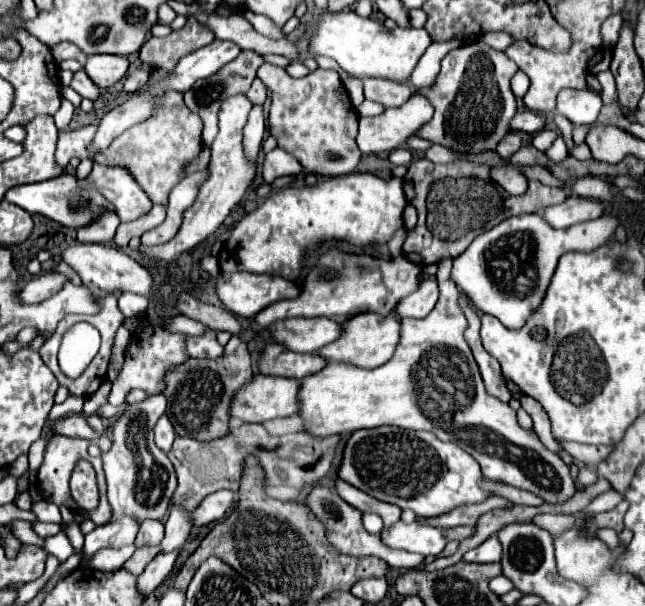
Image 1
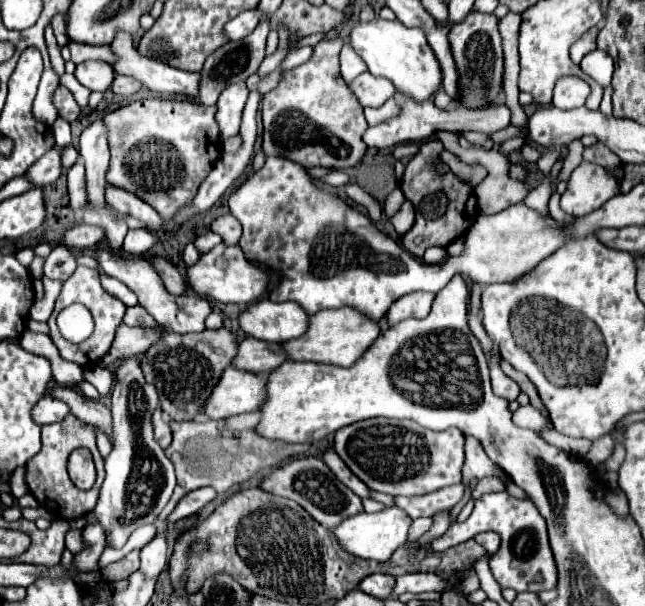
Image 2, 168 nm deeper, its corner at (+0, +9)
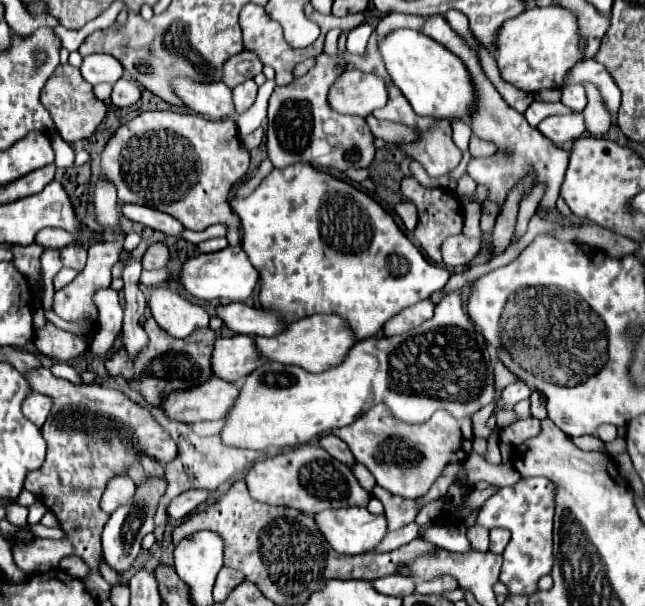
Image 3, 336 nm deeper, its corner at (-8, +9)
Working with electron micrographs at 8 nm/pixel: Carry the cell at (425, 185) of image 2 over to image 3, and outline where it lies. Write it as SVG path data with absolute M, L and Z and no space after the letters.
M403 178L401 180L401 192L407 200L411 200L417 210L419 210L419 222L417 222L417 228L415 228L415 240L417 244L425 250L425 254L441 264L441 242L453 234L461 234L461 228L463 228L463 214L461 214L461 204L459 200L451 194L451 190L447 188L425 188L421 186L415 178Z

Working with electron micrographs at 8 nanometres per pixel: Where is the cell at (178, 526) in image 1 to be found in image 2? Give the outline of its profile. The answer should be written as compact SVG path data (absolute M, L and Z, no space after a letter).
M167 528L159 530L157 536L141 550L141 572L145 576L157 576L165 566L167 566L167 554L169 554L169 544L167 544Z

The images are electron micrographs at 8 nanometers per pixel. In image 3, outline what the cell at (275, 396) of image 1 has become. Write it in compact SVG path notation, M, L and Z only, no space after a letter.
M209 378L193 390L177 390L161 402L161 410L173 422L201 422L201 420L221 420L237 398L237 386L219 378Z

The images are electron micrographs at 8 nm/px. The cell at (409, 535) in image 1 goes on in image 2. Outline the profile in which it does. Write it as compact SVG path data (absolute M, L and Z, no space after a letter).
M393 506L393 508L385 508L385 510L377 512L377 514L367 514L367 512L363 512L363 514L357 514L357 516L353 516L353 518L347 518L345 522L341 522L341 524L333 530L333 534L337 536L339 544L341 544L347 552L351 552L351 554L355 554L355 556L359 556L359 558L385 562L397 548L401 548L401 546L407 544L411 522L413 522L413 520L411 520L401 508Z

